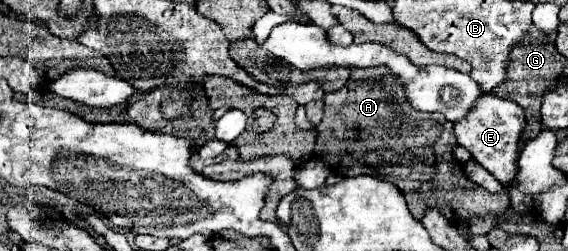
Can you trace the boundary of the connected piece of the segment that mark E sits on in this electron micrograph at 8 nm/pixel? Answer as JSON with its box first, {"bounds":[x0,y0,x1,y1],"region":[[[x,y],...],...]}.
{"bounds":[454,95,526,185],"region":[[[482,95],[474,101],[470,111],[454,121],[454,133],[458,139],[458,145],[468,149],[484,169],[488,169],[502,185],[510,185],[518,173],[518,137],[522,133],[522,127],[526,117],[514,101],[500,99],[494,95]]]}

